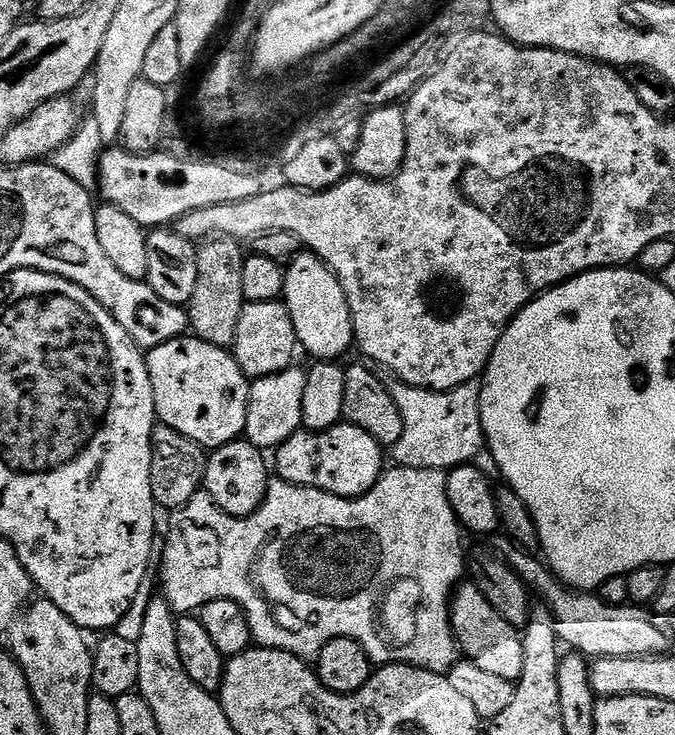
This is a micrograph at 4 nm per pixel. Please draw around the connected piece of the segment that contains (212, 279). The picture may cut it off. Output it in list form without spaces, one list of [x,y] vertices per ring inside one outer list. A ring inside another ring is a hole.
[[[227,238],[209,239],[203,247],[196,253],[198,286],[194,286],[194,294],[186,306],[190,332],[199,340],[228,350],[238,334],[238,318],[242,318],[246,303],[242,294],[242,266],[246,252],[240,249],[243,247],[237,241]]]

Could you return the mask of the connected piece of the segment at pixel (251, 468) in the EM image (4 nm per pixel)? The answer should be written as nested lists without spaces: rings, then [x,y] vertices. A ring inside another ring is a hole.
[[[241,438],[232,440],[229,444],[224,444],[222,447],[215,449],[207,457],[204,465],[203,491],[216,503],[217,508],[221,508],[227,516],[243,518],[252,515],[253,512],[257,512],[260,509],[270,487],[270,464],[269,461],[268,464],[264,461],[264,456],[265,453],[261,449],[254,447],[248,439]]]

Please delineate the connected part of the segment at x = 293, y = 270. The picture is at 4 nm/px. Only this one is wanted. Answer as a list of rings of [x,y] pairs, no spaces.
[[[304,250],[287,265],[284,273],[284,295],[282,303],[288,307],[290,318],[294,322],[294,334],[297,345],[304,348],[310,355],[316,356],[320,362],[336,362],[340,355],[354,344],[354,333],[352,331],[352,315],[346,294],[342,290],[340,280],[325,266],[321,260],[313,256],[311,252]]]

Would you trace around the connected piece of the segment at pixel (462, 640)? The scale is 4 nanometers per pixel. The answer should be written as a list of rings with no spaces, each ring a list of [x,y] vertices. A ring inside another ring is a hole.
[[[464,582],[455,589],[450,600],[450,623],[459,651],[482,670],[517,681],[522,674],[521,633],[484,597],[484,591],[475,583]]]

